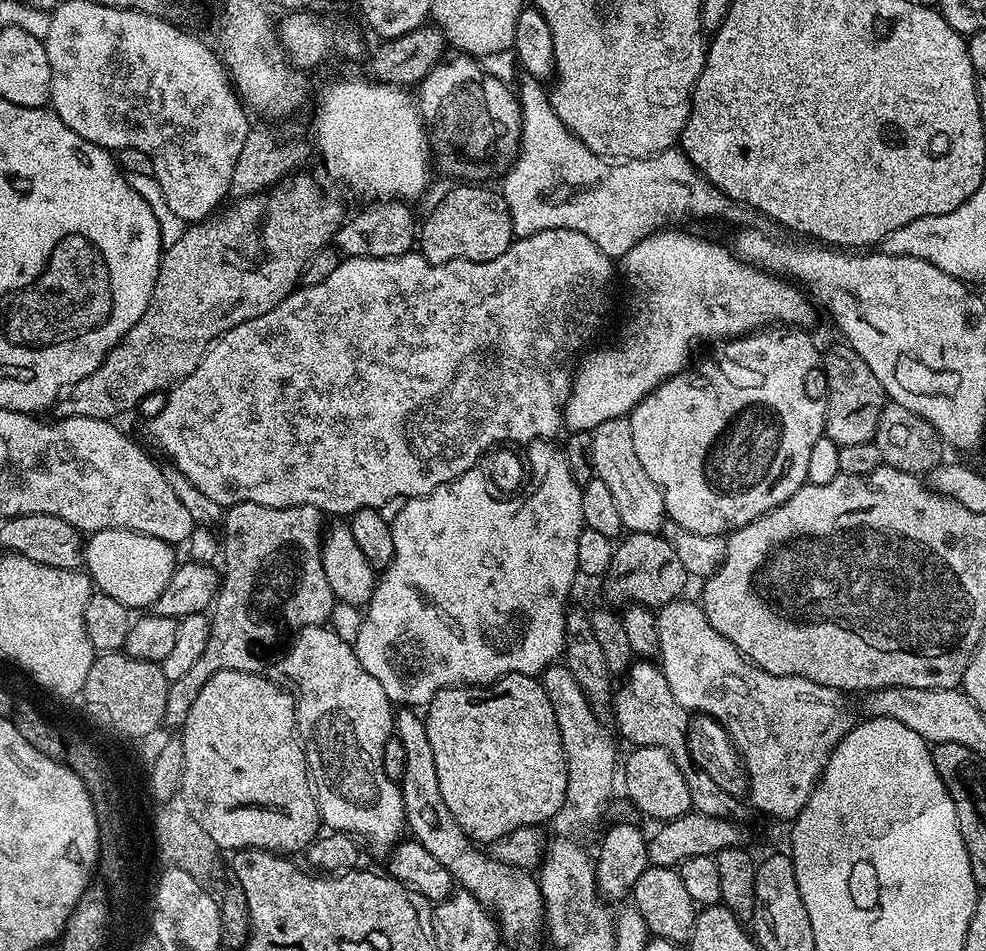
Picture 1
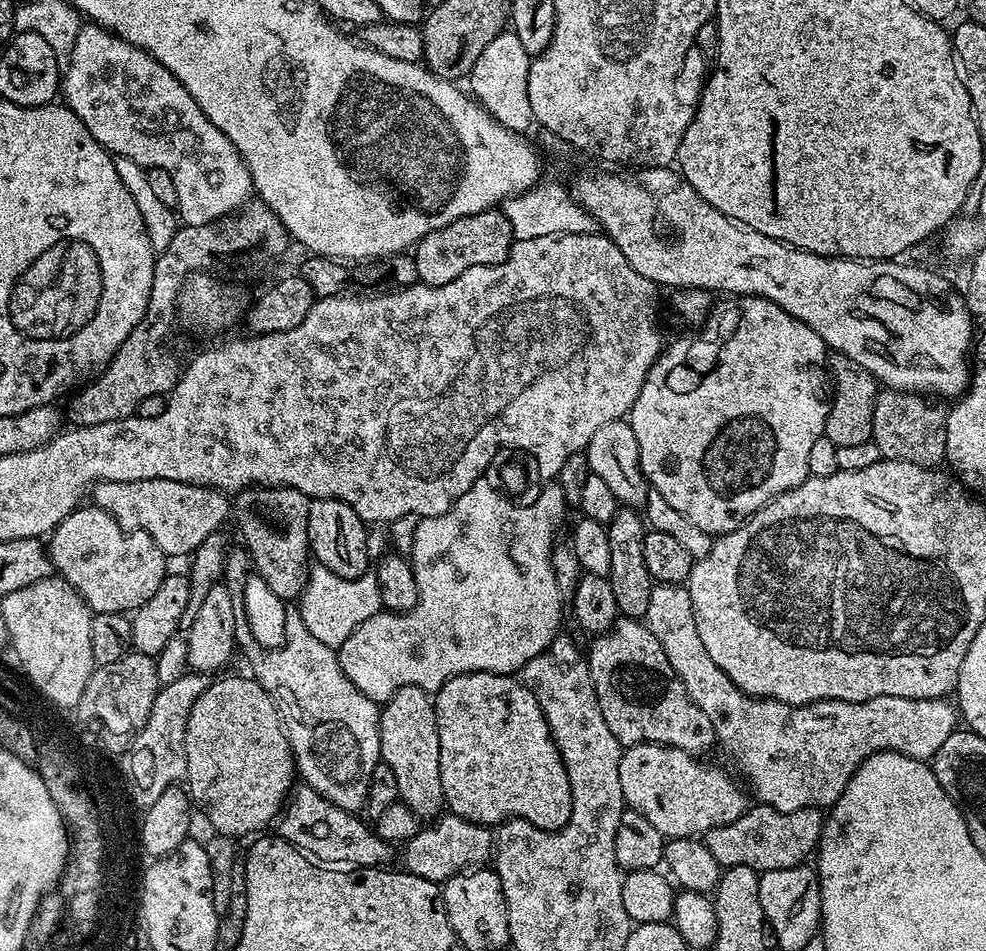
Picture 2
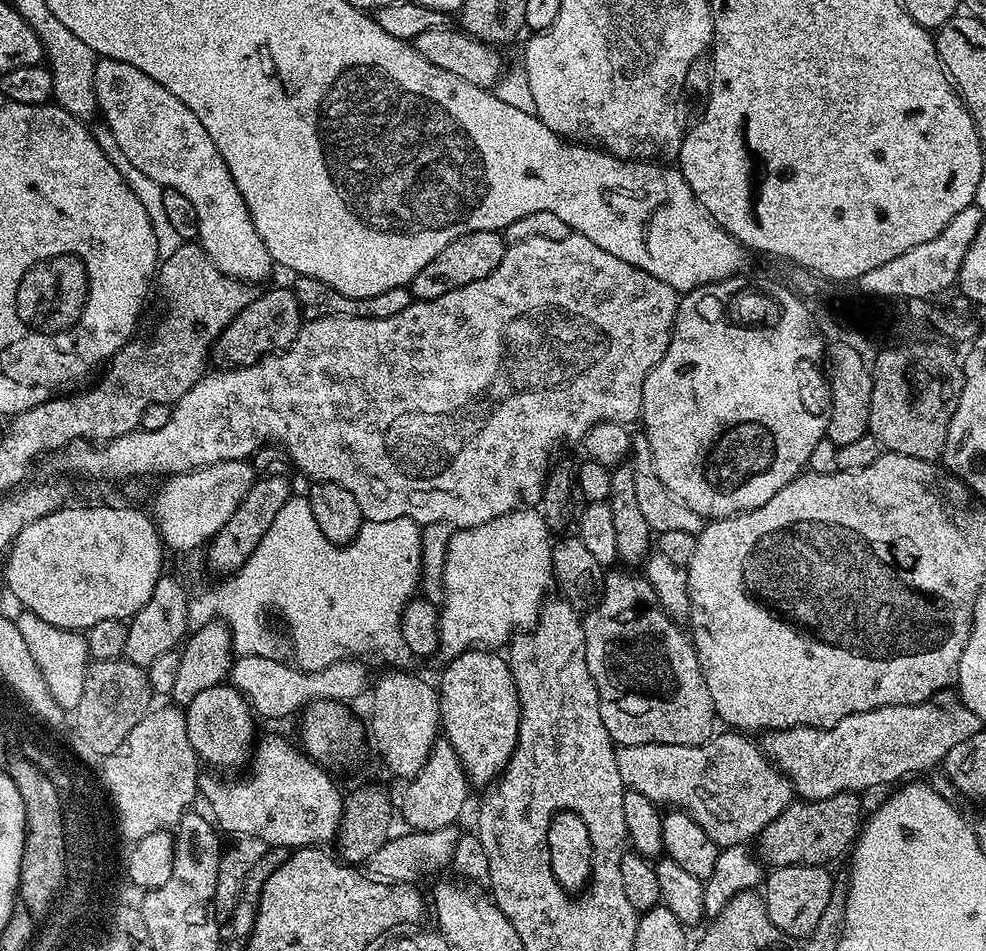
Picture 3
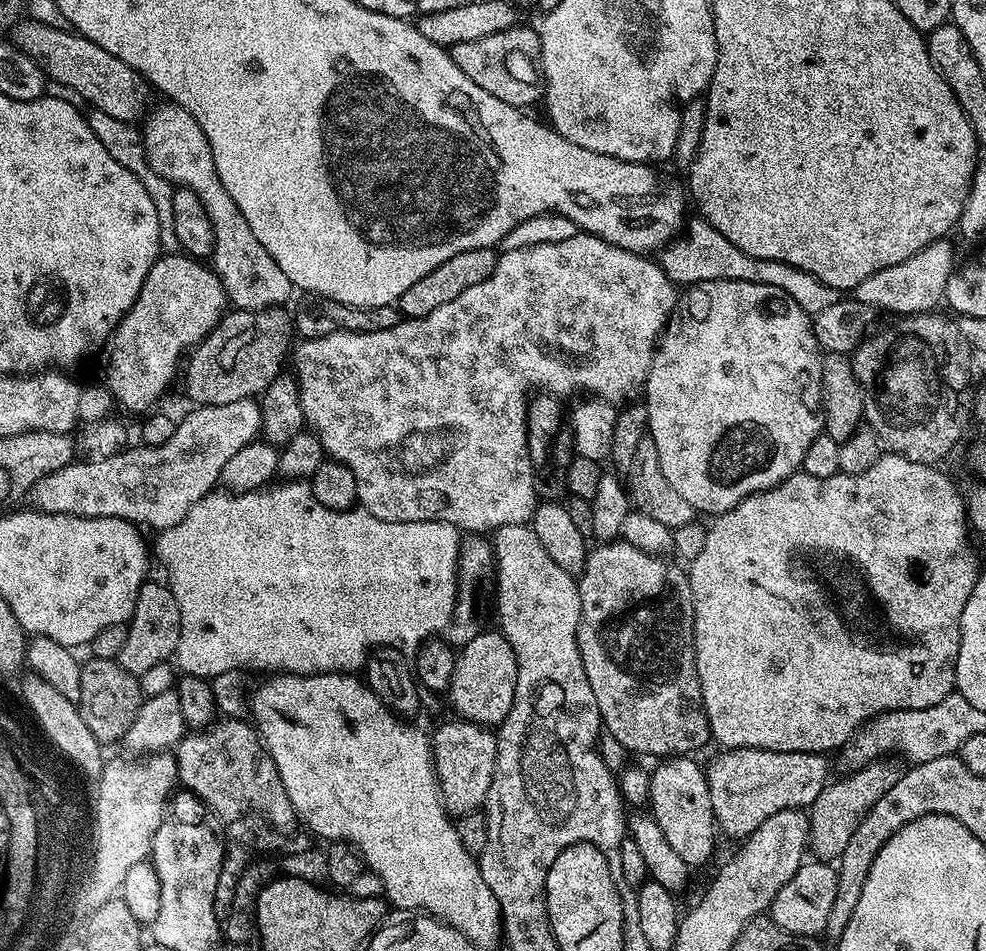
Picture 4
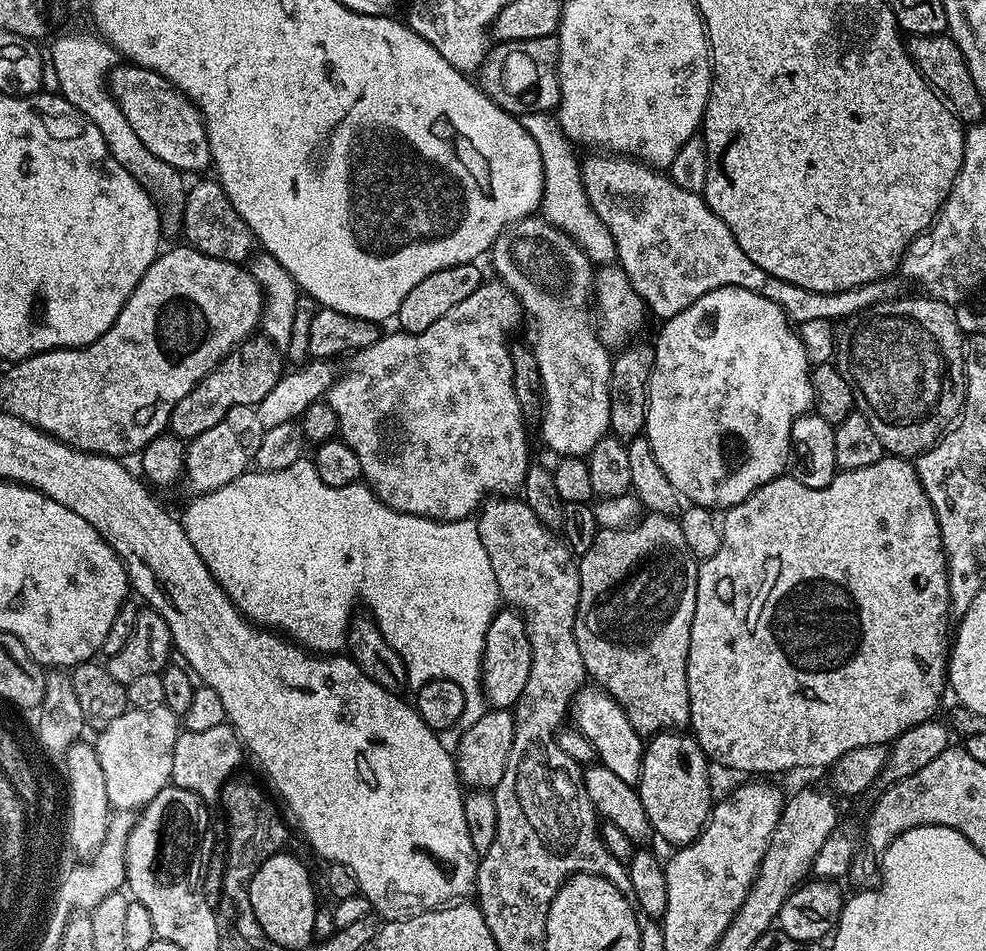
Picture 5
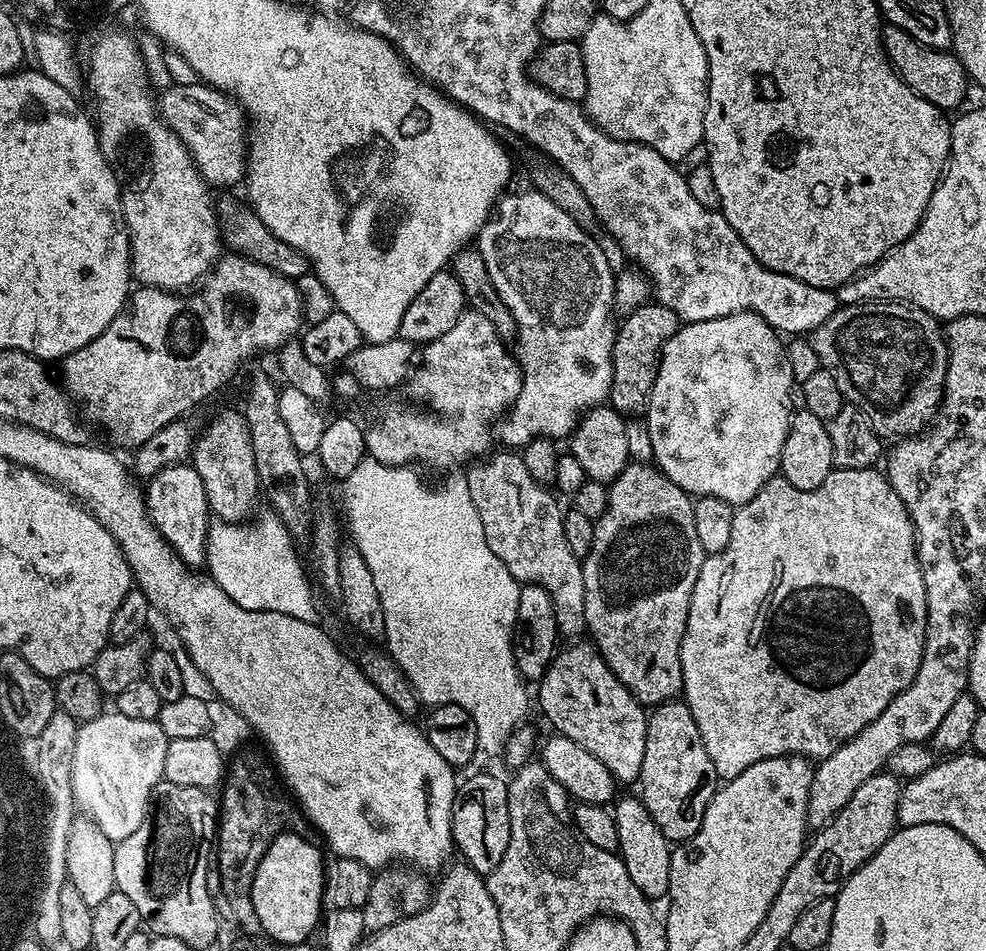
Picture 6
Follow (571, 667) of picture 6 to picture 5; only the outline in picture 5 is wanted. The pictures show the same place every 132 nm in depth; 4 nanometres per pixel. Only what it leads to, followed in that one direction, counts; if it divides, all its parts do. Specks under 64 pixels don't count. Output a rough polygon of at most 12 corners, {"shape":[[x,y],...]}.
{"shape":[[581,687],[570,720],[596,760],[639,785],[645,741],[605,688]]}

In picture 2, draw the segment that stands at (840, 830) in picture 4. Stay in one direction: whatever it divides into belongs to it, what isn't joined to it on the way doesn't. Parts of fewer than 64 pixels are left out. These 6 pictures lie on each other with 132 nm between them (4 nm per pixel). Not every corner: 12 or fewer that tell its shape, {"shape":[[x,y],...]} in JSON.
{"shape":[[757,803],[703,833],[721,869],[759,873],[805,863],[819,808]]}

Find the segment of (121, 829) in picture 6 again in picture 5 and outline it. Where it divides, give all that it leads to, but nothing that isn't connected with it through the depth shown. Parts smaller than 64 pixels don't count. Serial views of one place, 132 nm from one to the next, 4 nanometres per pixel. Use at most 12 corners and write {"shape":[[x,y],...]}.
{"shape":[[129,707],[94,740],[116,810],[169,787],[178,718]]}

